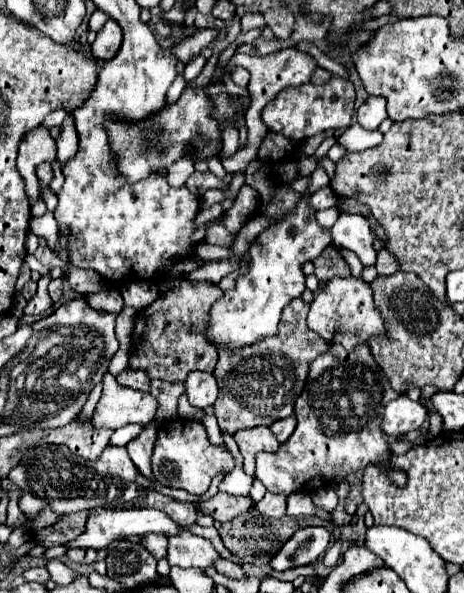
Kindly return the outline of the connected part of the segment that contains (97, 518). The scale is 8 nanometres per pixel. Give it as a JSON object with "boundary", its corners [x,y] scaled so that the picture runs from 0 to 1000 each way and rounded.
{"boundary":[[[196,857],[183,897],[166,911],[140,917],[144,924],[200,924],[200,927],[222,927],[239,921],[244,914],[269,907],[269,904],[308,904],[308,901],[373,901],[381,897],[381,884],[360,874],[347,860],[334,857],[291,857],[291,860],[231,860],[231,857]]]}

